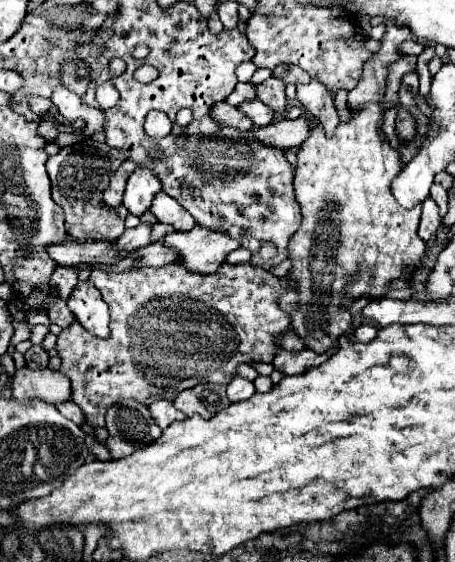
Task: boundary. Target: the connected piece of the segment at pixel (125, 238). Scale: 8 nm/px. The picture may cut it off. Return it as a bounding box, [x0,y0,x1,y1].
[116,224,154,252]

